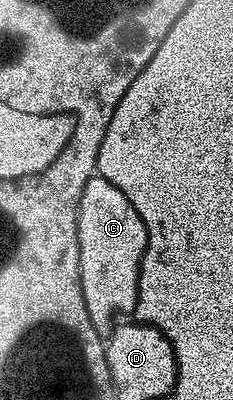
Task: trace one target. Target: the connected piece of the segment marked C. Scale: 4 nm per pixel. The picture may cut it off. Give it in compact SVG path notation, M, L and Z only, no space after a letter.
M94 174L83 186L83 194L79 198L77 211L77 274L79 286L83 290L83 302L87 306L87 314L91 318L91 326L103 338L108 338L119 318L124 312L132 313L137 306L137 291L139 290L139 270L143 262L143 254L147 250L147 226L143 218L139 218L139 210L127 202L127 194L119 190L119 186L111 186L107 178Z

